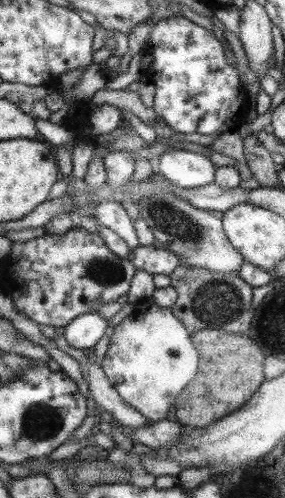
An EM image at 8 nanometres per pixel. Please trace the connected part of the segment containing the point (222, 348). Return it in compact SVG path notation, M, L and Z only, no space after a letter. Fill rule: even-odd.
M202 329L192 334L192 342L196 342L196 350L200 350L200 374L196 374L194 382L188 384L188 390L180 394L176 400L174 416L185 428L204 428L214 420L238 410L264 380L262 362L258 346L244 338L222 329Z

